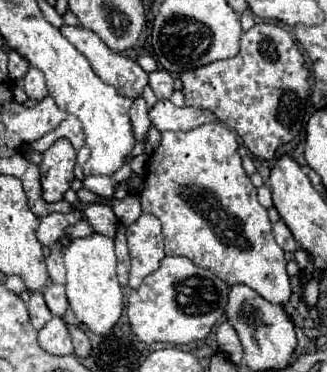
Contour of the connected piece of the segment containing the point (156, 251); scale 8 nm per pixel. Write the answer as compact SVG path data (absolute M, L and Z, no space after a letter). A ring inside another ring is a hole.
M141 214L137 222L127 226L127 246L131 254L131 272L129 272L129 288L139 288L145 276L155 272L159 268L159 260L163 260L163 234L161 234L161 224L155 216L151 214Z

